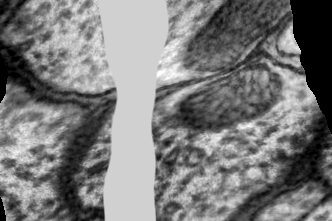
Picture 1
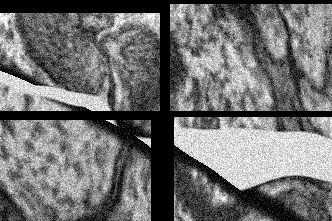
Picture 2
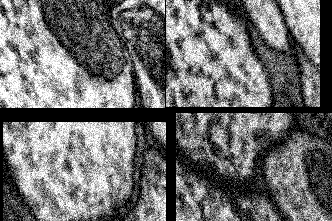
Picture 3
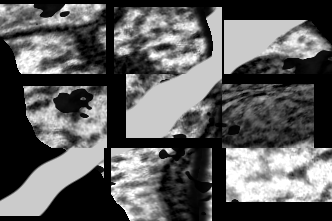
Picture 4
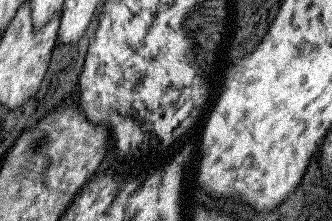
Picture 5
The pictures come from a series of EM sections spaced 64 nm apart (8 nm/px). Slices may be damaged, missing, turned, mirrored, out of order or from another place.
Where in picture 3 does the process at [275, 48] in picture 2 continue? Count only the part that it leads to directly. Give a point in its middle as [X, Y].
[261, 9]

